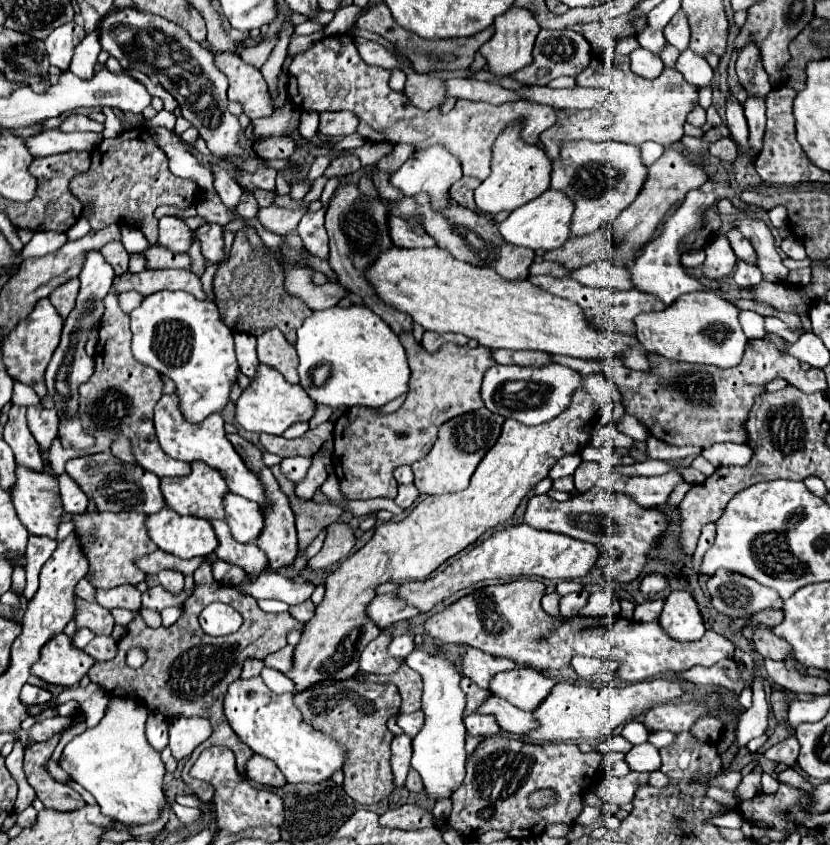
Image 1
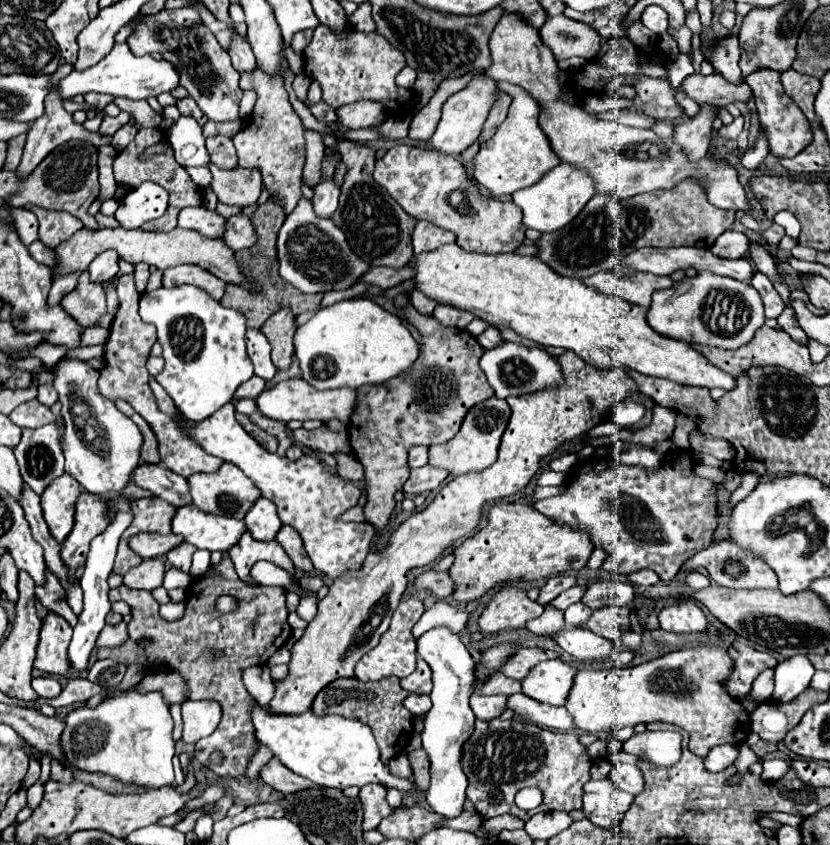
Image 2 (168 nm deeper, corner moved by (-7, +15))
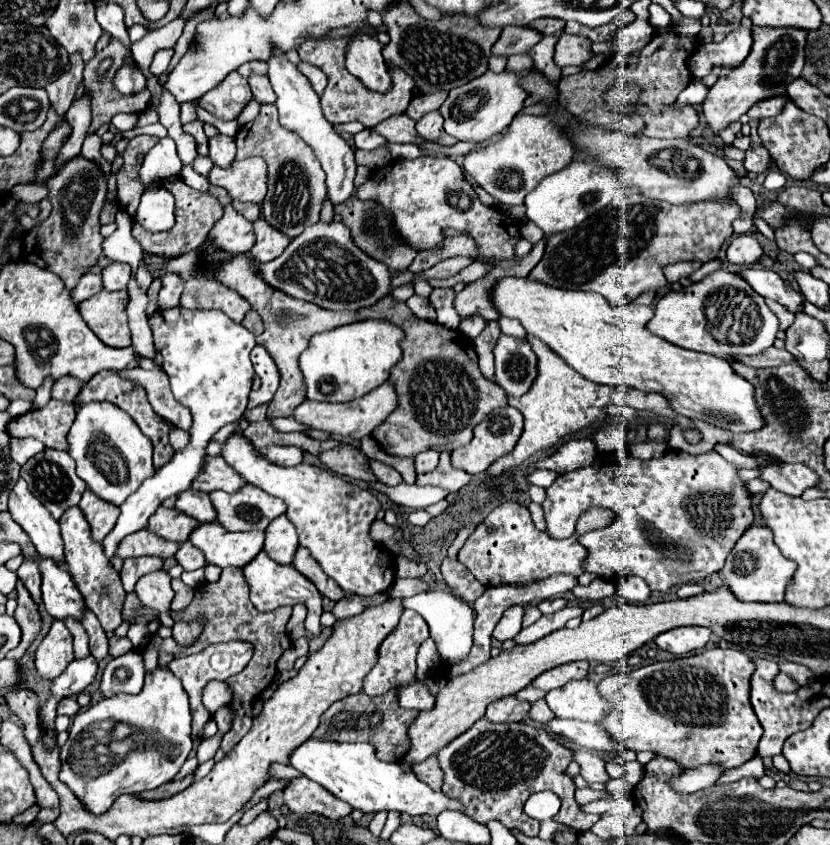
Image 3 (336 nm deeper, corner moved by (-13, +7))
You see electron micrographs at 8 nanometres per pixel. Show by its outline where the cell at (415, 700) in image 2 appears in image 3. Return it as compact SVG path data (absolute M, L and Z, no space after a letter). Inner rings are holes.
M413 680L411 684L397 686L395 690L397 690L399 706L403 708L413 708L421 712L421 710L431 710L435 704L435 696L427 692L427 686L423 684L423 680Z

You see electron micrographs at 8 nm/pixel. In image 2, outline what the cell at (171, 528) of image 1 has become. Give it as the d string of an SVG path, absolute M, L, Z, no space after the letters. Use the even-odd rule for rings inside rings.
M193 504L175 510L171 528L173 534L181 534L185 542L193 544L195 548L205 548L211 552L225 552L247 530L243 520L235 520L229 516L209 516Z

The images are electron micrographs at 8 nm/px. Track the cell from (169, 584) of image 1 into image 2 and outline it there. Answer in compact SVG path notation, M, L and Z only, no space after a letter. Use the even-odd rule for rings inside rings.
M179 544L177 548L173 548L169 554L167 554L167 562L173 566L173 568L179 568L181 572L189 572L191 568L191 556L197 548L193 548L193 544Z

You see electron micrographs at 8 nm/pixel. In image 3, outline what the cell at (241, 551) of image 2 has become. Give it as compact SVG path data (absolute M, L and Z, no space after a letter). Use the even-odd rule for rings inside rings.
M259 552L259 556L243 568L249 588L251 588L251 602L255 604L257 610L269 612L279 606L295 606L295 604L305 604L307 606L307 628L311 634L319 636L321 626L319 626L319 616L323 614L323 596L315 588L311 580L307 580L301 572L297 572L291 564L283 566L273 562L265 552Z

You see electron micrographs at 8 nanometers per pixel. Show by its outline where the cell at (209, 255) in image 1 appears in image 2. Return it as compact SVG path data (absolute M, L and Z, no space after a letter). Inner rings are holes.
M237 214L227 218L225 222L225 236L221 236L221 240L231 248L231 250L243 250L243 248L251 248L255 244L255 230L251 226L251 220Z

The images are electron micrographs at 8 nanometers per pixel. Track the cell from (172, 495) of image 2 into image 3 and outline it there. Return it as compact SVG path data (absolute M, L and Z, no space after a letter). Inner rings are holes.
M195 490L181 492L175 508L199 522L215 522L215 508L211 504L211 498L203 492L195 492Z

